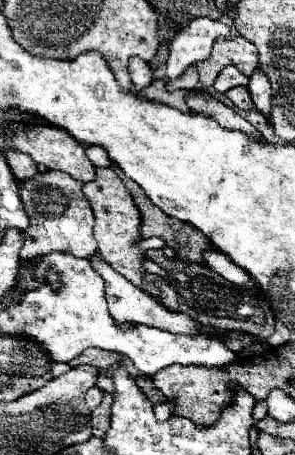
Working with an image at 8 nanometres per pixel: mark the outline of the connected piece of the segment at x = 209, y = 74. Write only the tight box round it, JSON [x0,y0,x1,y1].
[196,35,258,87]

